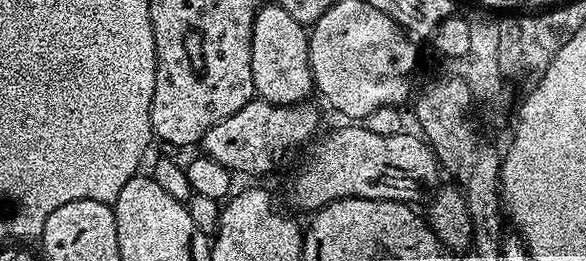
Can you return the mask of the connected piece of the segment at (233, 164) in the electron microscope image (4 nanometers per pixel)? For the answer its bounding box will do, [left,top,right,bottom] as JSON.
[198,98,321,176]

